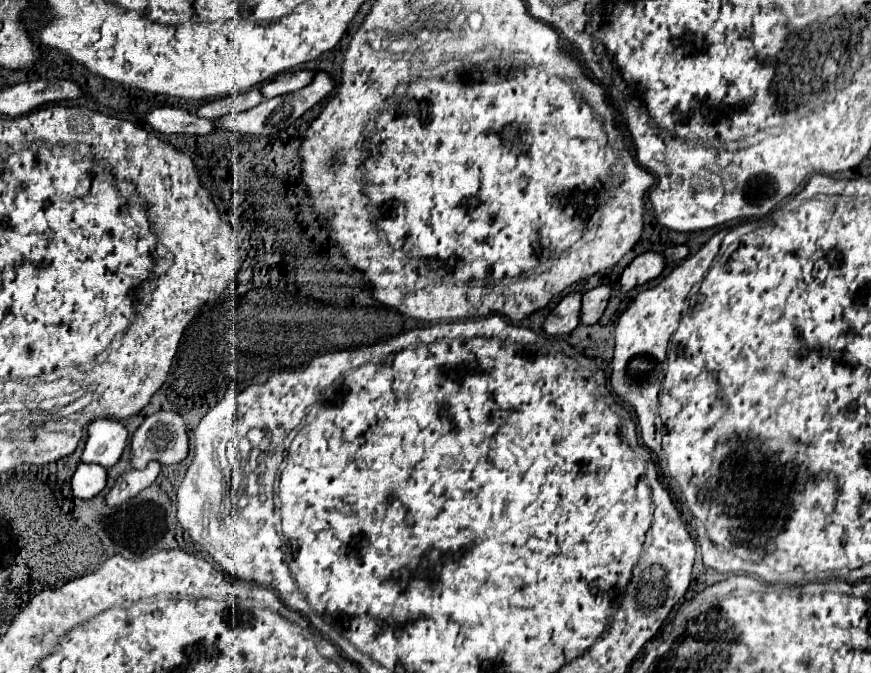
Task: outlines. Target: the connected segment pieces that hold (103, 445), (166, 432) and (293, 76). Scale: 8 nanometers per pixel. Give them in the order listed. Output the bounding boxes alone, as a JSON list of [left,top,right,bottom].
[[82,418,128,468],[132,410,188,468],[262,70,314,98]]

